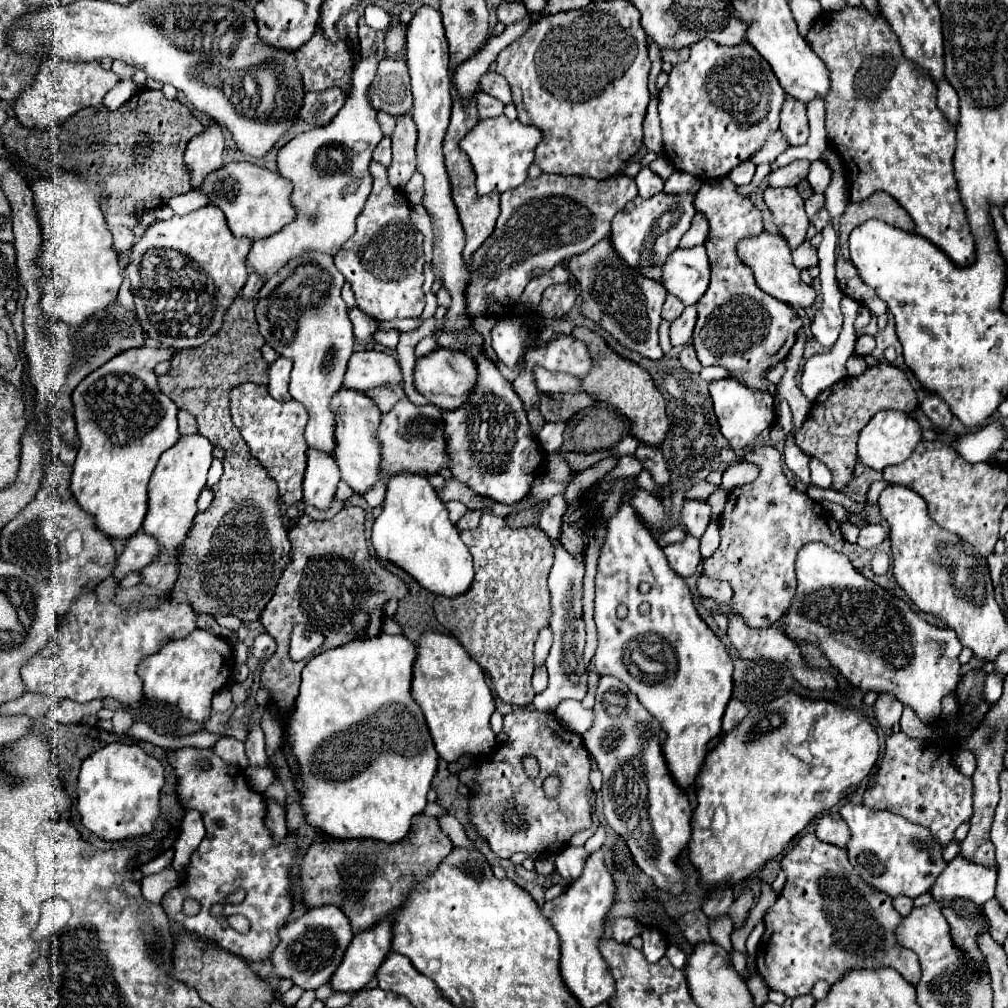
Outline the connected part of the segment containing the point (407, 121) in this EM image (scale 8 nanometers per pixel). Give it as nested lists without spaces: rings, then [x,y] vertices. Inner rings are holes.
[[[411,113],[397,117],[393,139],[393,163],[389,167],[389,183],[395,189],[403,189],[415,173],[415,123]]]

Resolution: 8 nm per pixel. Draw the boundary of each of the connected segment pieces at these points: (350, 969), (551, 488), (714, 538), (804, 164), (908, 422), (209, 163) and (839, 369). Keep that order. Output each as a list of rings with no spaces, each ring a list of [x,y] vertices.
[[[391,917],[383,919],[371,931],[353,937],[339,969],[335,969],[329,981],[333,993],[355,993],[363,989],[387,957],[387,951],[391,951]]]
[[[539,475],[537,481],[535,481],[535,485],[533,485],[533,491],[531,491],[531,493],[533,493],[535,497],[539,497],[539,501],[551,499],[551,497],[557,495],[557,493],[565,493],[565,489],[569,487],[569,483],[571,483],[571,481],[555,483],[555,481],[551,481],[547,475]]]
[[[711,523],[705,531],[705,535],[701,537],[701,555],[703,559],[711,557],[719,547],[719,525],[717,523]]]
[[[793,161],[785,167],[779,167],[767,175],[767,187],[795,187],[799,181],[807,177],[809,161]]]
[[[881,411],[881,413],[873,415],[871,421],[867,423],[867,427],[859,433],[857,455],[863,465],[881,471],[889,465],[903,463],[919,441],[921,441],[921,431],[919,431],[919,425],[915,419],[911,419],[909,415],[905,415],[901,411]]]
[[[209,127],[209,129],[205,129],[203,135],[197,135],[195,139],[191,139],[183,161],[185,161],[185,167],[191,177],[191,189],[197,189],[209,173],[213,173],[215,169],[219,169],[223,165],[223,133],[221,133],[221,129]]]
[[[851,297],[841,299],[841,313],[845,317],[843,331],[839,335],[839,341],[826,352],[815,353],[813,357],[807,359],[805,371],[801,375],[801,391],[808,400],[814,402],[817,395],[837,381],[847,377],[845,361],[851,357],[853,347],[855,347],[855,329],[853,321],[857,317],[859,303]]]

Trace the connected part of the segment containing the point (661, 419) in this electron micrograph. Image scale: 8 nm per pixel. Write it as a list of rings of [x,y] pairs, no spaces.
[[[585,327],[573,329],[571,337],[579,339],[587,345],[587,353],[593,361],[591,371],[587,373],[587,377],[583,377],[583,391],[587,395],[595,397],[595,401],[609,403],[623,417],[627,417],[631,421],[633,437],[637,437],[641,443],[659,447],[665,439],[667,429],[669,429],[669,419],[667,419],[667,413],[665,413],[665,401],[663,401],[661,393],[657,391],[657,387],[653,385],[651,375],[643,367],[639,367],[637,363],[621,359],[617,353],[613,353],[607,347],[607,343],[599,335],[595,335],[593,331],[589,331]]]

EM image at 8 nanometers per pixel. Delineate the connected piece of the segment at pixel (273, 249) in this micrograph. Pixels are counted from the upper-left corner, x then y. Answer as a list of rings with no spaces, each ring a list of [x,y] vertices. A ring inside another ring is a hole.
[[[371,55],[365,61],[359,61],[353,71],[353,93],[347,97],[347,103],[343,109],[335,115],[335,119],[325,127],[315,127],[307,133],[297,135],[291,139],[277,155],[279,173],[287,177],[293,183],[293,205],[297,209],[297,219],[289,225],[285,225],[279,233],[259,239],[253,243],[247,267],[261,277],[271,277],[281,267],[287,265],[293,257],[307,249],[325,251],[335,255],[337,249],[355,233],[355,219],[361,213],[369,193],[371,193],[371,173],[369,163],[375,147],[379,145],[383,133],[379,129],[379,123],[375,119],[375,109],[371,109],[367,101],[367,89],[375,77],[377,59]],[[321,147],[341,147],[343,153],[349,159],[349,165],[345,171],[321,171],[317,167],[317,153]],[[315,217],[315,221],[311,221]]]

